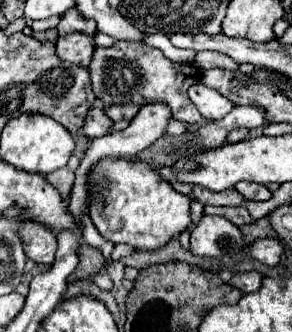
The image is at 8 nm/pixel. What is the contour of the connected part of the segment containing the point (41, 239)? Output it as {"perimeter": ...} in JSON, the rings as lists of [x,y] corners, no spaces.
{"perimeter":[[[22,223],[18,229],[18,235],[22,239],[22,247],[26,257],[30,257],[36,263],[52,265],[54,253],[56,253],[56,235],[48,231],[46,227],[40,227],[40,223]]]}

